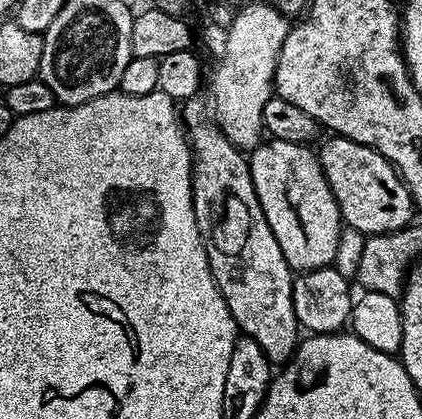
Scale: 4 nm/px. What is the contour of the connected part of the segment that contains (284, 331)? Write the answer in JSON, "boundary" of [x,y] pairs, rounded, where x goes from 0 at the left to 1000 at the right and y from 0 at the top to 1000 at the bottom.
{"boundary":[[[481,234],[441,241],[429,258],[429,284],[438,298],[441,313],[448,317],[448,341],[460,372],[457,382],[457,422],[453,427],[453,451],[457,453],[462,482],[462,518],[467,520],[467,539],[481,556],[481,582],[491,592],[491,613],[495,616],[495,635],[505,663],[514,673],[514,683],[524,692],[524,702],[533,711],[533,721],[543,730],[543,749],[552,749],[557,761],[557,780],[578,802],[595,802],[609,816],[609,826],[618,826],[618,835],[628,835],[633,852],[642,857],[645,871],[668,874],[699,847],[699,833],[709,828],[713,809],[713,785],[709,761],[694,740],[694,644],[680,632],[675,606],[666,606],[666,587],[656,587],[656,568],[647,568],[647,549],[637,549],[637,530],[628,530],[628,511],[618,501],[618,482],[609,473],[609,453],[600,444],[600,425],[595,422],[595,396],[588,375],[552,341],[540,327],[528,322],[528,308],[500,279],[500,267],[491,260],[491,248]]]}

